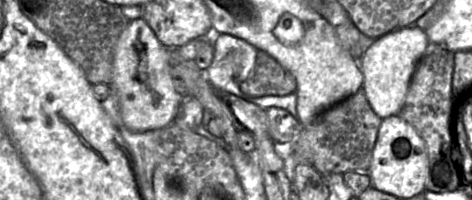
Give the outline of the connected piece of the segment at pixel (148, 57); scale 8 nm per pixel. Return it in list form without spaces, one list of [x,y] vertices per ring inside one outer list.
[[[142,17],[131,20],[121,34],[115,47],[111,89],[118,96],[120,115],[129,130],[146,132],[173,123],[183,97],[173,85],[170,54]]]

